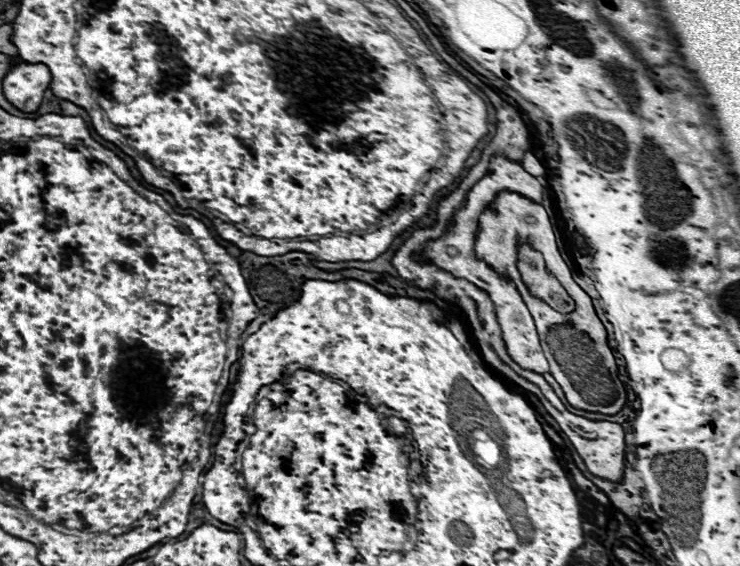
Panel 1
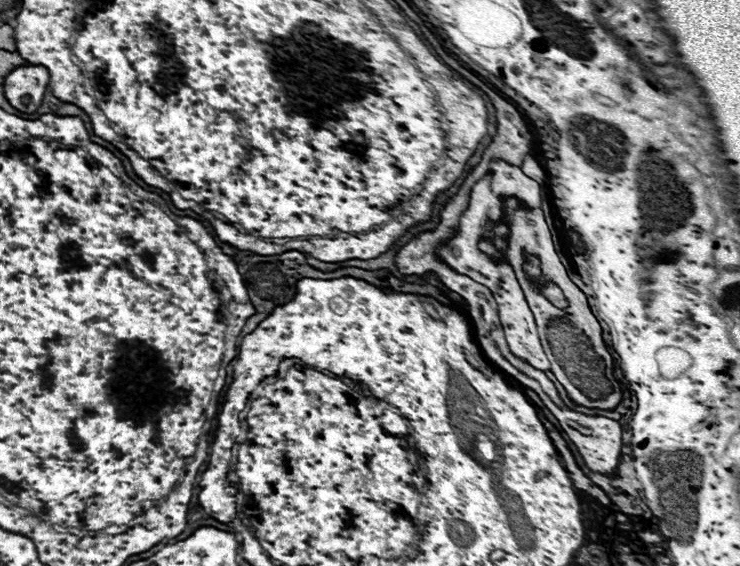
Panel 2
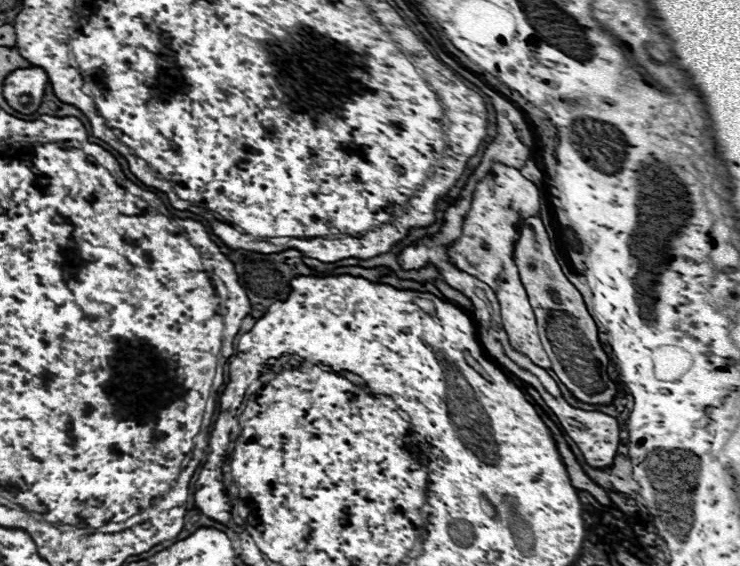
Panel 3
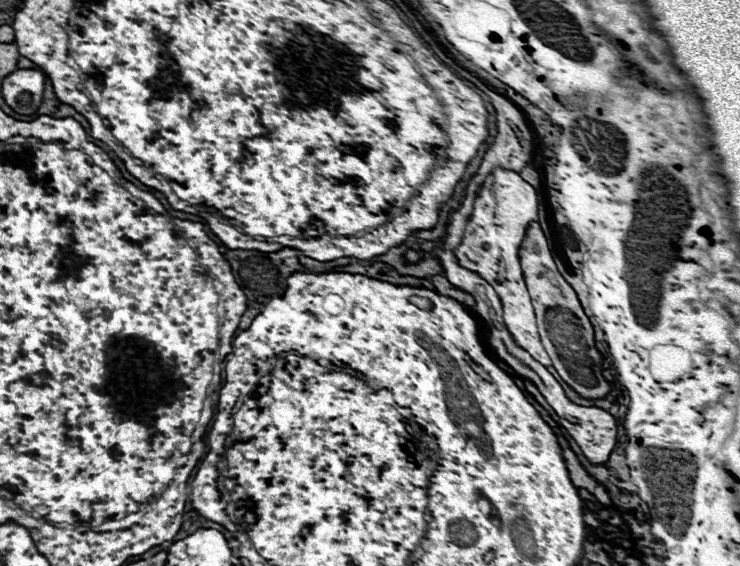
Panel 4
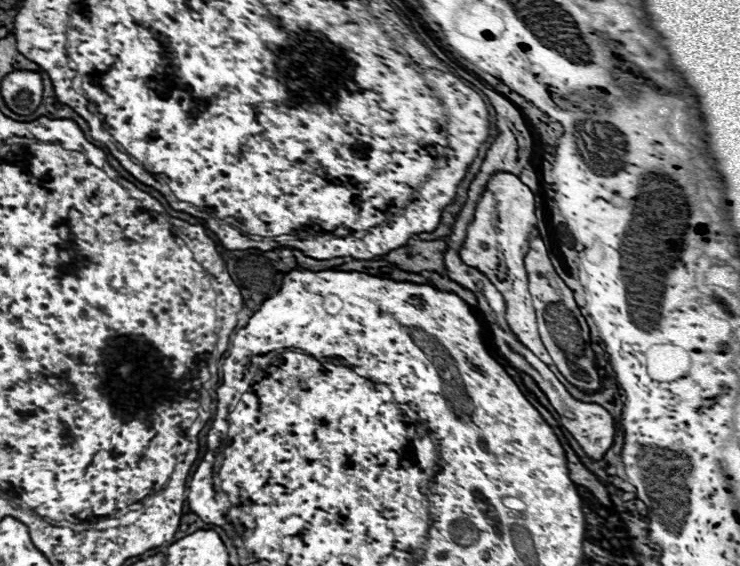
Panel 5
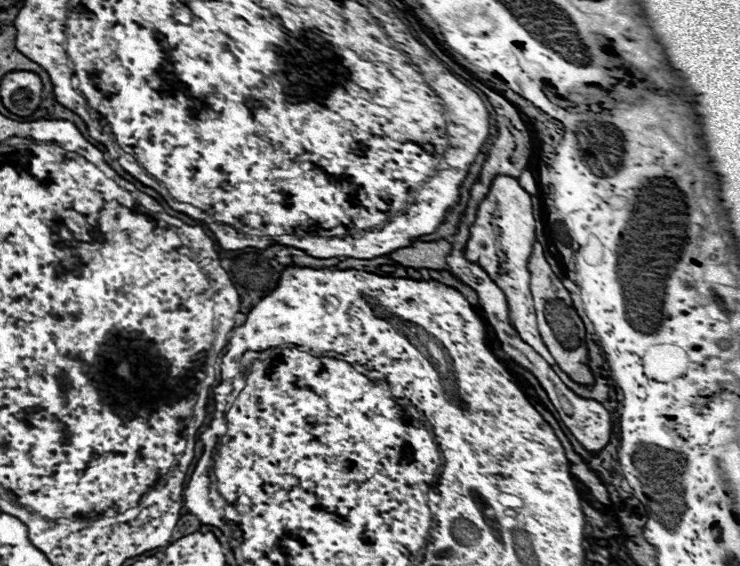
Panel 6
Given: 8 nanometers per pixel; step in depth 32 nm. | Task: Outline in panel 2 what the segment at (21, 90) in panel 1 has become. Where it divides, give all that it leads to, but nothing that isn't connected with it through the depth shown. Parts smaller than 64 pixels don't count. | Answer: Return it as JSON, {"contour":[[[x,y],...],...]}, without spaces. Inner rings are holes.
{"contour":[[[20,66],[4,78],[4,96],[18,112],[32,114],[40,108],[42,96],[50,82],[48,70],[42,66]]]}

